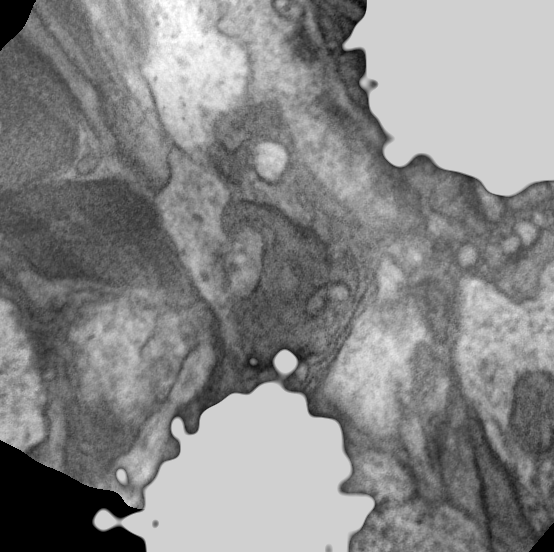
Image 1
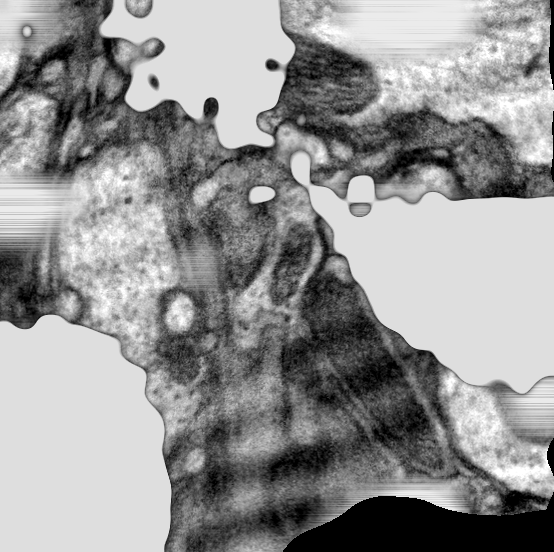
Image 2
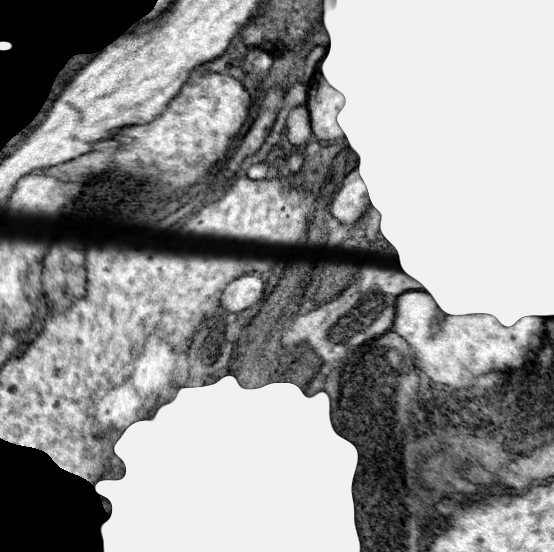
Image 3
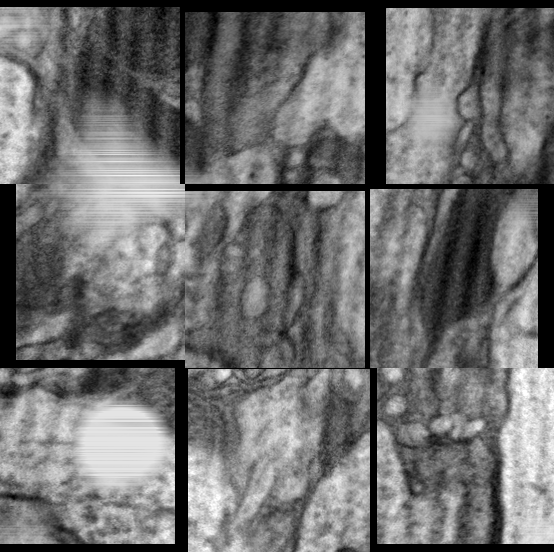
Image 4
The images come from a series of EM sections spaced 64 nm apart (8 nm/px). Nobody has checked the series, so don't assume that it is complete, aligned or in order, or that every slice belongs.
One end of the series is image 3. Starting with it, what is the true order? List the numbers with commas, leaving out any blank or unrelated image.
3, 2, 4, 1

